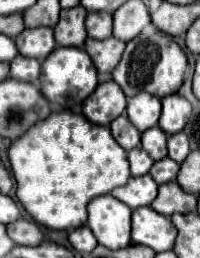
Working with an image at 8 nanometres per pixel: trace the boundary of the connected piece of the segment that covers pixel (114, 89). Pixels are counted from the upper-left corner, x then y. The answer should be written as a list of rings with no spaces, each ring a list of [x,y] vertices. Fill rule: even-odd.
[[[106,80],[96,86],[96,92],[88,96],[82,104],[84,116],[92,124],[108,126],[116,116],[120,116],[126,110],[126,96],[122,88],[114,80]]]

